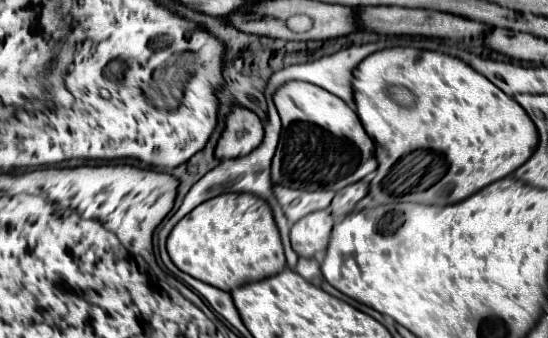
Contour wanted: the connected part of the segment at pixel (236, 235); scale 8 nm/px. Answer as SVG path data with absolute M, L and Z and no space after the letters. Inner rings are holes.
M221 194L193 208L171 230L167 252L179 270L227 292L287 268L271 208L253 194Z

